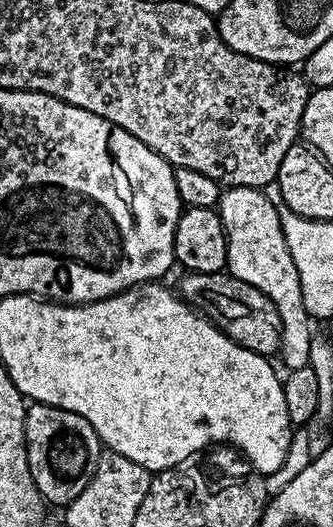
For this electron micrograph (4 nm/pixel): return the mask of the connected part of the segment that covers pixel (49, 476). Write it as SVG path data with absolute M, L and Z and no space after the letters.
M32 404L27 407L27 412L24 427L30 476L45 503L52 505L53 502L59 508L67 507L94 476L102 449L100 438L87 420L69 410Z

